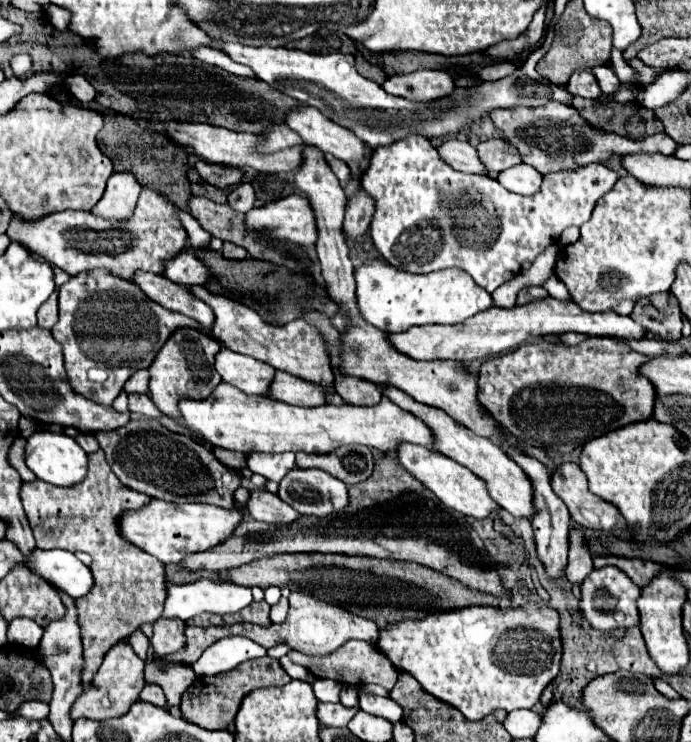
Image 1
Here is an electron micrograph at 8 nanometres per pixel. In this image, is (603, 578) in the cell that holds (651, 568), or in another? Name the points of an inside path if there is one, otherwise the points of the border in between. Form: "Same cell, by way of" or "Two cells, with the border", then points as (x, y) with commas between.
Two cells, with the border (594, 569), (610, 565), (616, 566), (627, 574), (629, 578), (632, 578), (633, 582), (638, 584), (640, 589)

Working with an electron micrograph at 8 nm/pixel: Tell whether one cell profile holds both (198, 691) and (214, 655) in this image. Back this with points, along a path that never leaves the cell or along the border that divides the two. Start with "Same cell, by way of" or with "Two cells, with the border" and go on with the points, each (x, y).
Two cells, with the border (198, 677), (222, 674), (232, 670), (235, 666), (240, 666), (247, 660), (259, 659), (266, 655)

